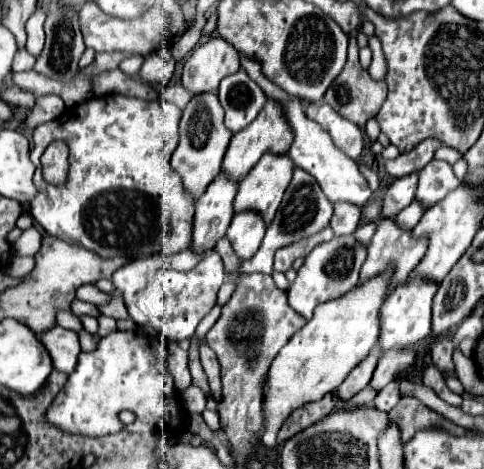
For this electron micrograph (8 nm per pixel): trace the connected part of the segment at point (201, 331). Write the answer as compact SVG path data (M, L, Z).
M215 303L215 307L213 307L213 309L203 317L203 321L199 323L199 327L197 327L197 331L195 331L195 333L201 337L201 341L205 339L205 333L213 327L213 323L219 319L219 311L221 311L221 307Z

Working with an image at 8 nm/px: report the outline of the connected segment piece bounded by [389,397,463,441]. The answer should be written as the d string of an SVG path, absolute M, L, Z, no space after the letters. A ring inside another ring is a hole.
M401 397L401 401L397 403L397 407L389 415L401 427L401 441L409 441L419 429L427 429L431 425L441 425L443 429L451 431L453 435L461 435L463 433L461 427L445 423L437 413L433 413L431 409L427 409L415 397Z

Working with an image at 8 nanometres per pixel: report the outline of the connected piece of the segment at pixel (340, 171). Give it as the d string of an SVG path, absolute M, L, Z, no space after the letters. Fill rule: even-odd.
M293 97L289 101L279 101L279 105L281 105L281 109L285 113L285 119L287 119L287 123L293 131L293 143L291 143L291 149L289 149L291 161L317 179L317 183L321 185L323 193L329 197L331 203L349 201L353 205L363 207L371 197L371 189L369 189L365 177L359 173L357 163L333 145L331 135L325 129L321 129L311 119L307 119L303 103L297 97Z

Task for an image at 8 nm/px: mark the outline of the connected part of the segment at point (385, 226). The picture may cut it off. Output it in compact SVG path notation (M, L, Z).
M383 219L379 221L377 225L377 231L369 243L369 249L367 249L367 261L363 263L361 267L361 275L359 275L359 285L365 283L367 279L383 273L385 269L389 269L393 265L393 275L391 275L391 281L389 281L389 291L393 291L395 287L399 287L409 275L411 271L417 267L417 263L423 259L425 251L427 251L427 239L413 239L409 231L401 231L393 219Z

